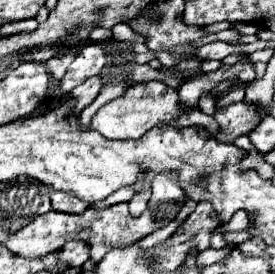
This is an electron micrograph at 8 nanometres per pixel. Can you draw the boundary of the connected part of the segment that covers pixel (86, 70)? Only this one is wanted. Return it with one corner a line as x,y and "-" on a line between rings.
87,45
81,49
81,53
75,57
75,65
71,65
65,73
65,77
59,83
59,89
63,95
69,95
73,87
81,85
85,79
103,73
103,69
109,63
109,55
101,45

